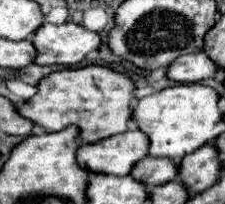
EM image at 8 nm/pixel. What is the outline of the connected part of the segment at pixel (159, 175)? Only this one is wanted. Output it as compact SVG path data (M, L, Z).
M145 157L133 167L131 175L135 175L135 179L145 183L147 187L155 187L155 185L163 185L167 181L173 181L179 175L179 165L171 159Z

